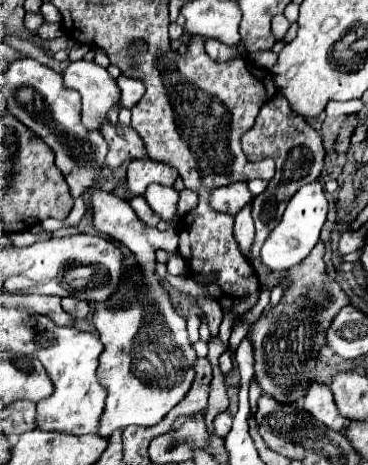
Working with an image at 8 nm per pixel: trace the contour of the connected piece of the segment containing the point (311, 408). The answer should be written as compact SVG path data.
M319 381L311 383L311 387L305 395L303 409L307 409L307 413L311 413L319 423L327 425L333 431L341 431L349 421L349 419L345 419L337 413L337 407L335 407L335 401L331 397L329 385L319 383Z

